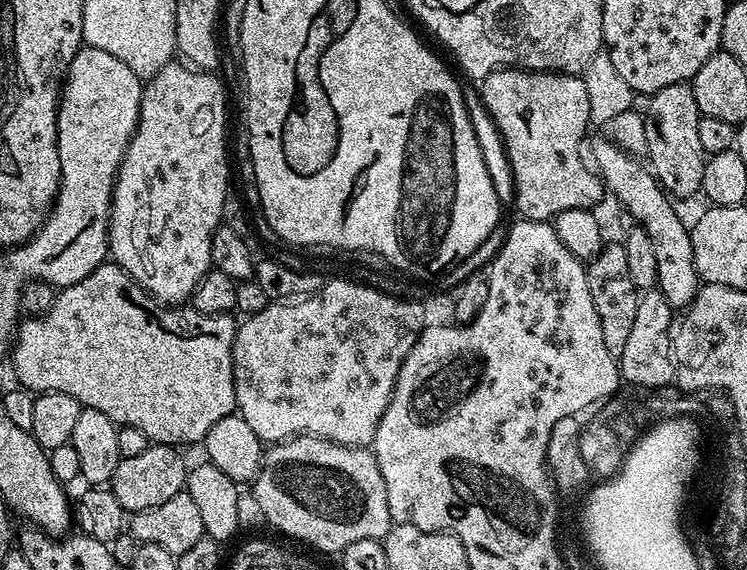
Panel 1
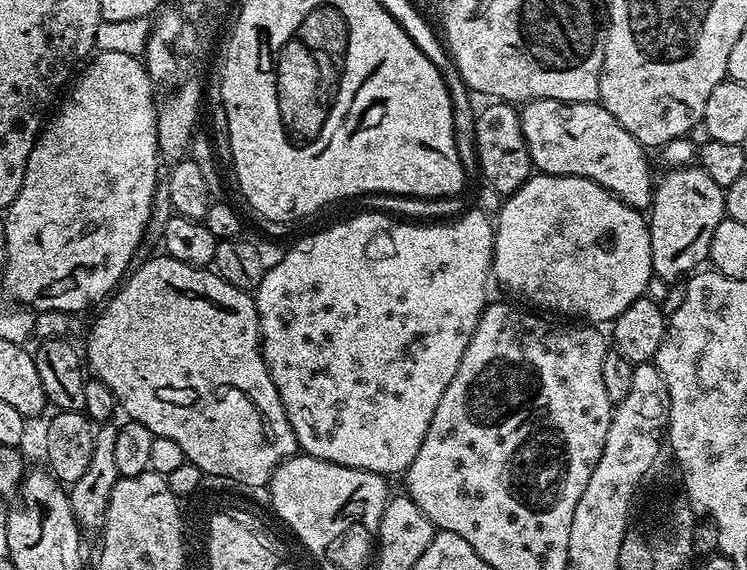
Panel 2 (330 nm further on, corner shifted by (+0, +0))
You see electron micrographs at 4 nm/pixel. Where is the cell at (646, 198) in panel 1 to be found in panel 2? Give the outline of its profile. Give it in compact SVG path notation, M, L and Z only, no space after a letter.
M529 100L519 109L520 125L522 126L522 134L526 138L526 150L532 159L532 167L537 173L545 176L577 176L578 178L586 178L594 181L598 186L602 186L608 192L612 192L622 202L626 202L632 208L637 210L644 210L651 205L652 194L654 191L654 175L648 169L648 156L643 144L639 144L632 135L625 130L617 120L612 117L609 112L604 109L603 104L593 102L591 104L568 104L564 100Z

